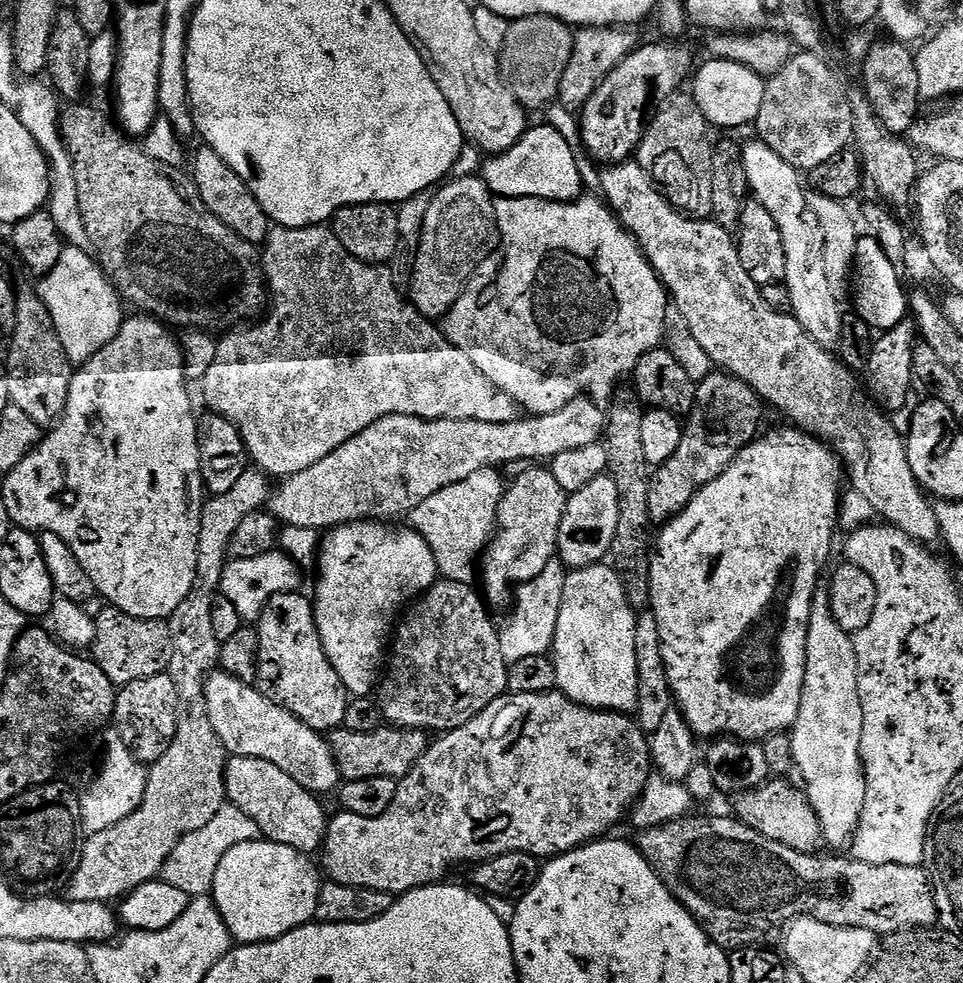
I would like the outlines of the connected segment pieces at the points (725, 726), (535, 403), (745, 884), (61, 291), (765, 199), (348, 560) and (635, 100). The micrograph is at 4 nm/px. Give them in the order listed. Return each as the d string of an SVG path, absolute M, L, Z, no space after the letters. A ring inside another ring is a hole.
M795 426L788 428L776 428L773 432L768 432L756 438L752 443L737 454L728 469L718 478L705 486L694 499L686 506L682 514L678 514L674 519L669 520L667 524L659 529L658 535L654 540L654 555L652 556L652 569L650 570L650 590L652 599L650 601L650 610L658 618L658 634L662 638L662 658L666 662L666 674L670 678L670 686L674 697L674 704L684 716L686 722L692 728L695 737L703 738L735 738L738 740L750 740L753 742L763 742L769 736L787 733L796 725L798 710L802 706L802 686L806 678L806 634L808 633L808 623L810 622L810 610L812 609L812 596L815 594L818 585L821 583L820 571L824 568L824 563L828 560L828 555L832 552L832 531L836 528L836 519L840 516L840 480L842 484L842 465L840 457L828 447L822 440L817 440L815 436L805 432Z
M502 197L496 200L496 228L500 232L499 248L489 256L488 263L476 271L458 302L454 302L447 316L443 317L444 337L458 350L462 350L462 354L466 354L466 358L470 358L470 362L474 362L474 366L478 366L478 370L486 374L486 378L494 387L510 394L510 398L514 398L525 413L533 416L554 414L554 410L562 410L562 406L585 394L597 402L610 401L621 383L619 380L624 375L625 379L647 352L661 347L665 339L670 315L670 293L661 282L660 275L648 263L648 257L641 252L632 233L616 219L615 212L600 198L579 198L572 203L559 204L558 201L544 201L538 198Z
M689 814L683 820L675 820L662 826L643 829L639 833L638 847L641 854L650 862L650 866L662 878L665 886L672 891L672 896L683 906L693 918L696 919L708 937L720 948L725 950L735 950L737 948L755 948L763 945L764 940L771 934L775 928L783 929L789 922L802 917L808 916L811 920L826 922L830 926L839 928L861 928L870 930L877 934L896 934L901 930L928 930L937 923L938 913L936 910L936 893L932 886L932 877L923 867L920 866L878 866L877 864L867 864L861 860L854 860L844 854L832 854L836 856L820 856L821 854L809 854L790 850L790 846L782 846L782 842L770 842L758 830L750 830L739 818L728 816L696 816Z
M65 247L62 258L58 258L58 266L54 266L52 273L39 281L38 291L46 310L50 310L50 318L68 359L76 366L94 358L98 350L108 345L126 319L125 313L116 309L118 293L112 281L99 263L82 248Z
M761 142L743 145L742 155L751 195L755 203L770 212L770 218L774 218L778 224L782 242L786 246L784 283L790 290L792 312L806 334L818 342L818 346L829 350L839 349L845 313L840 312L841 301L834 290L830 290L830 281L826 278L826 261L822 258L822 226L818 218L814 218L814 210L808 208L808 192L804 184L800 185L801 173Z
M379 519L340 524L323 537L318 553L320 581L316 584L314 595L318 634L322 638L330 666L338 670L338 678L342 678L346 690L353 697L371 697L377 691L398 617L406 606L423 596L440 576L434 550L426 538L422 538L422 534L415 532L411 526L391 528L390 525Z
M641 43L630 55L622 58L610 74L590 94L590 102L580 109L580 136L584 139L584 148L600 163L611 166L631 161L637 155L640 143L654 115L652 103L656 92L675 93L680 83L689 79L693 71L692 52L688 48L676 48L675 43ZM689 71L689 72L688 72Z

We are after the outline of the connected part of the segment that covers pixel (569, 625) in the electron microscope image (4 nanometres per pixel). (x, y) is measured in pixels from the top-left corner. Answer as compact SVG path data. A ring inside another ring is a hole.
M601 562L569 571L562 590L562 610L558 610L558 630L550 649L550 657L557 670L556 688L574 703L587 708L635 713L638 706L638 654L634 650L636 617L615 568Z

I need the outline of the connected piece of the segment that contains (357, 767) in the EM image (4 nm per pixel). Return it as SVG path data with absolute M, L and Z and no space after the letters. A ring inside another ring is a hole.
M341 726L327 737L327 742L344 780L381 776L399 782L415 766L418 758L422 758L422 754L428 749L430 736L429 733L419 732L417 728L385 726L373 732L358 734Z

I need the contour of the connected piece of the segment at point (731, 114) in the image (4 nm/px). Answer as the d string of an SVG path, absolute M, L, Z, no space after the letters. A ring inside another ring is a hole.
M705 59L705 64L695 69L691 77L690 99L707 118L709 125L716 128L744 128L755 125L762 105L765 77L759 76L745 64L729 60ZM696 76L696 77L695 77Z

